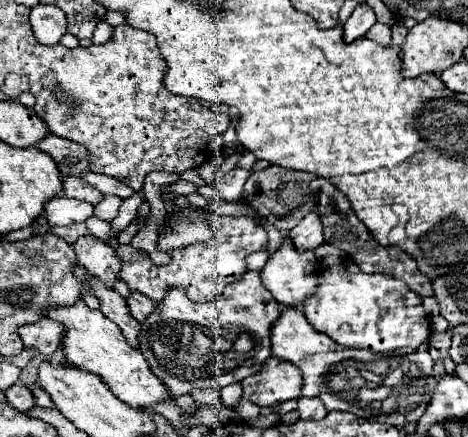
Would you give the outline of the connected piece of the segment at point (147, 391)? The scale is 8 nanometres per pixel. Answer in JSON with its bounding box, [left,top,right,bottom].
[44,299,170,407]

